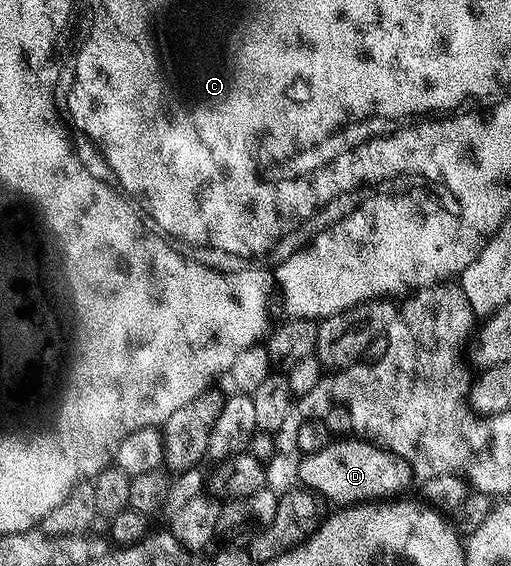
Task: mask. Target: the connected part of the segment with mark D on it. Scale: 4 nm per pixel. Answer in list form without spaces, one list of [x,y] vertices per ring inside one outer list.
[[[332,439],[322,451],[303,454],[299,459],[299,484],[325,502],[333,501],[336,507],[392,499],[414,481],[412,468],[402,458],[363,439]]]

